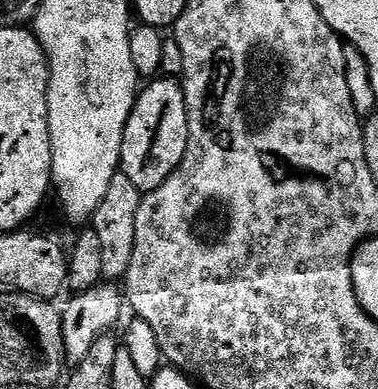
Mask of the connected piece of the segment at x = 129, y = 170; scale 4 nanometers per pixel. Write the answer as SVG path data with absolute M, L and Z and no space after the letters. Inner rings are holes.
M159 76L134 99L122 136L120 171L143 195L156 191L180 167L188 147L188 111L181 84L173 76Z

